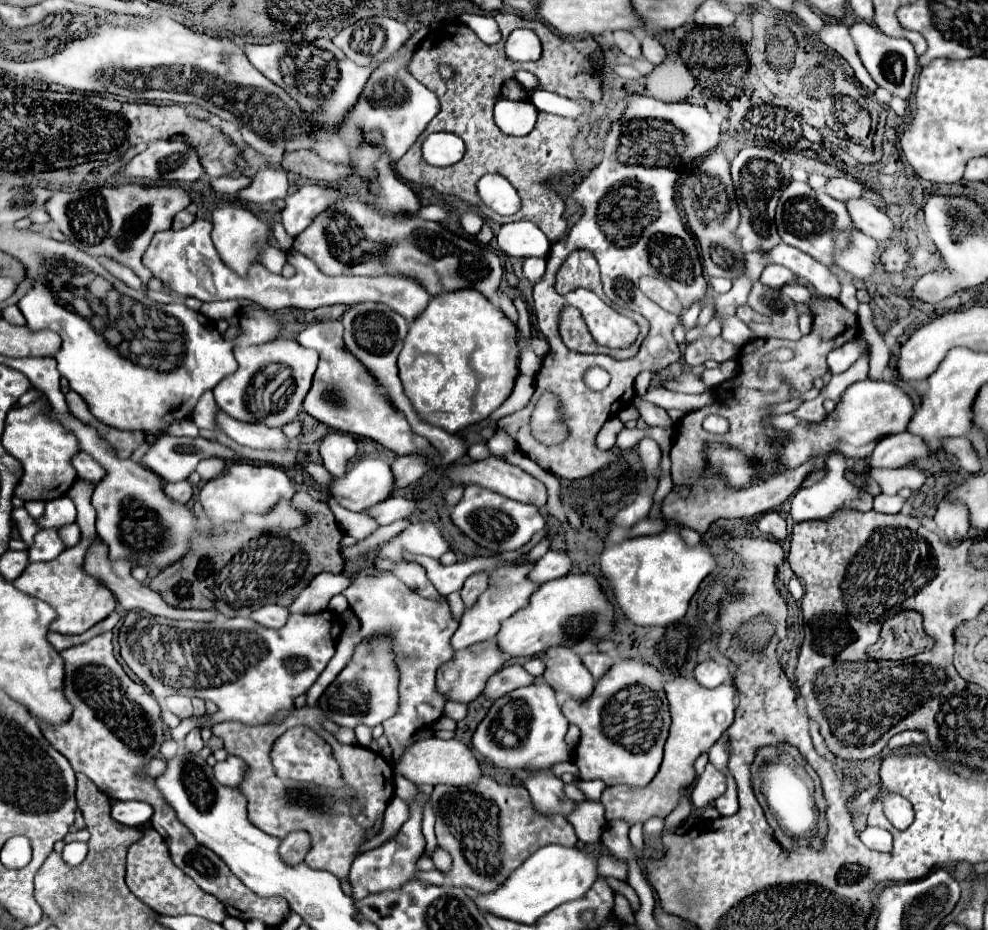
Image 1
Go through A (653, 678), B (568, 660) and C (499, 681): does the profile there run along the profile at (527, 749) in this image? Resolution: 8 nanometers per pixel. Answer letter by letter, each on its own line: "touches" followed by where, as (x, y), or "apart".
A: touches (563, 713)
B: touches (549, 686)
C: touches (513, 690)

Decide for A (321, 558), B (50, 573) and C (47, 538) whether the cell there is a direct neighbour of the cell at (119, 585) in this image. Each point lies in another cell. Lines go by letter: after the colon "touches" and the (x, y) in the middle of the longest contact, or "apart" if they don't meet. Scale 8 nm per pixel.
A: touches (181, 608)
B: touches (98, 578)
C: apart

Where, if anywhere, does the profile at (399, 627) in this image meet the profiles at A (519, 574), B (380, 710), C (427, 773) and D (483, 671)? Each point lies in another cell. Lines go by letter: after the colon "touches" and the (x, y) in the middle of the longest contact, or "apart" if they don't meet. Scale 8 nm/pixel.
A: touches (451, 637)
B: touches (395, 668)
C: touches (402, 753)
D: touches (436, 674)

